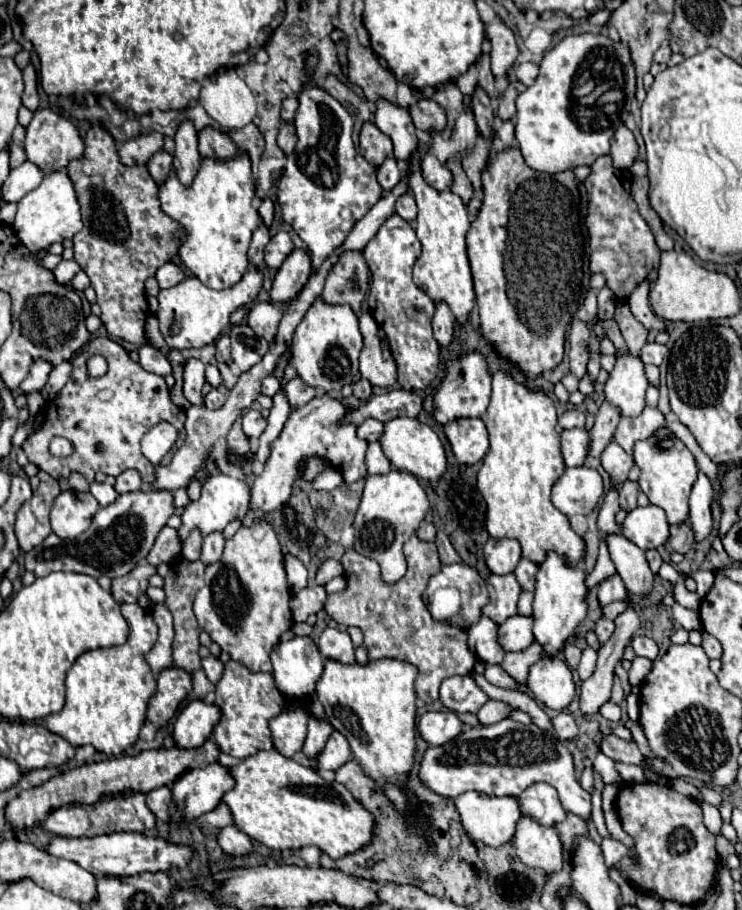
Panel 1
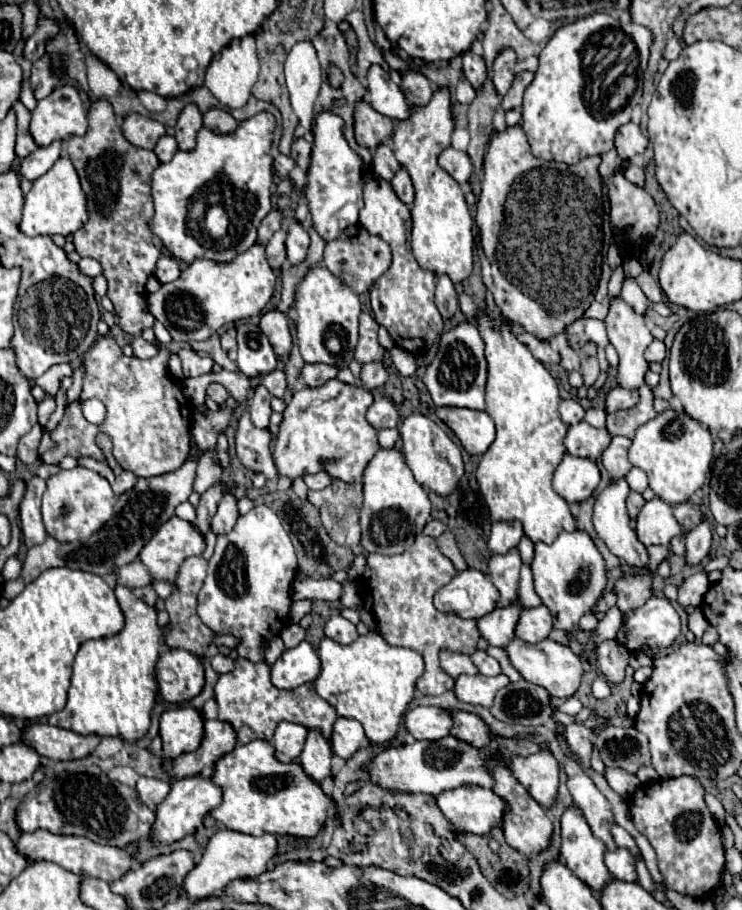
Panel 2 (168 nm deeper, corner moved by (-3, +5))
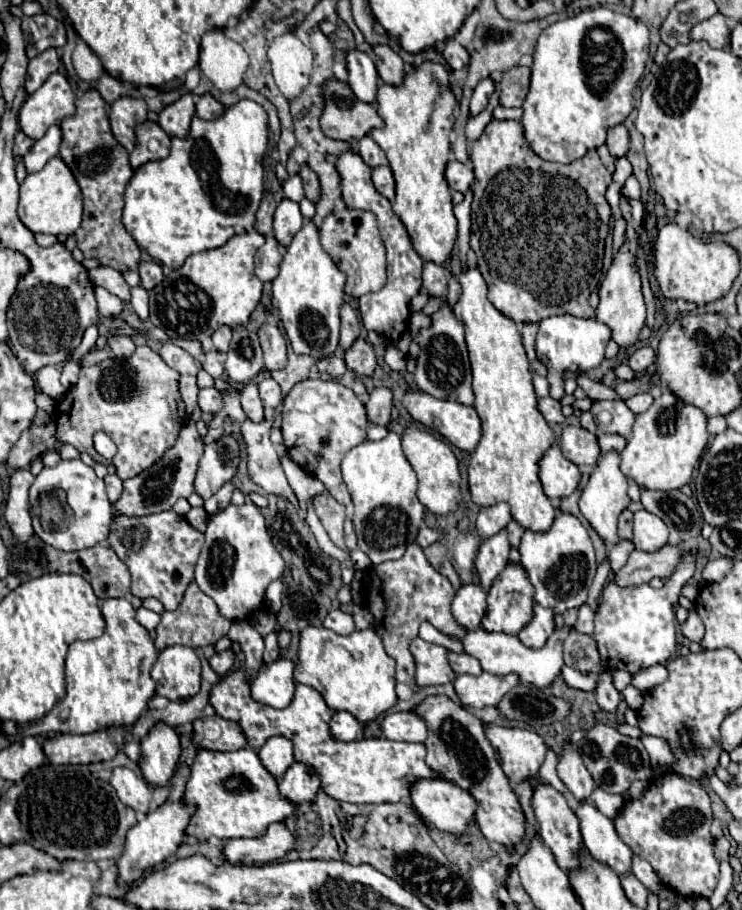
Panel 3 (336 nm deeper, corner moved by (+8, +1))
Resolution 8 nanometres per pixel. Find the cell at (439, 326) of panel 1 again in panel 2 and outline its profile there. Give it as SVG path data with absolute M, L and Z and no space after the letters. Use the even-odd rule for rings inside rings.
M446 274L436 276L436 306L442 314L442 318L452 318L452 314L458 308L458 294L452 284L452 280Z

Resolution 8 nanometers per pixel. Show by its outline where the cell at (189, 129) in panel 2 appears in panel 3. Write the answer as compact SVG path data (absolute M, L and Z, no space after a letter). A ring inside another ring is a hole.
M183 94L177 102L165 106L159 114L159 126L173 138L185 138L189 134L191 120L195 116L195 104L191 94Z

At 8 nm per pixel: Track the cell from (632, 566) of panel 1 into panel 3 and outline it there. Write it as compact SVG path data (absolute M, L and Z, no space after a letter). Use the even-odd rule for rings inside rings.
M605 454L599 458L597 470L591 474L589 484L585 486L581 500L579 500L579 508L581 514L587 518L587 522L591 524L591 528L603 538L603 542L607 544L619 544L619 536L617 536L617 518L621 514L621 510L625 510L629 506L629 496L627 496L627 478L619 468L619 454Z

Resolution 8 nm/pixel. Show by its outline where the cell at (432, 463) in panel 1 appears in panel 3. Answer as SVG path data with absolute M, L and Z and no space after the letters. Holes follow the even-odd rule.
M407 428L401 436L403 440L403 452L409 460L409 464L413 466L415 474L417 474L417 480L419 480L419 486L417 486L417 498L419 502L431 510L433 514L449 514L457 508L459 504L459 482L461 482L461 476L459 476L459 466L457 466L457 458L453 454L453 450L449 448L447 442L443 442L441 438L433 436L431 432L427 430L421 430L421 428Z

